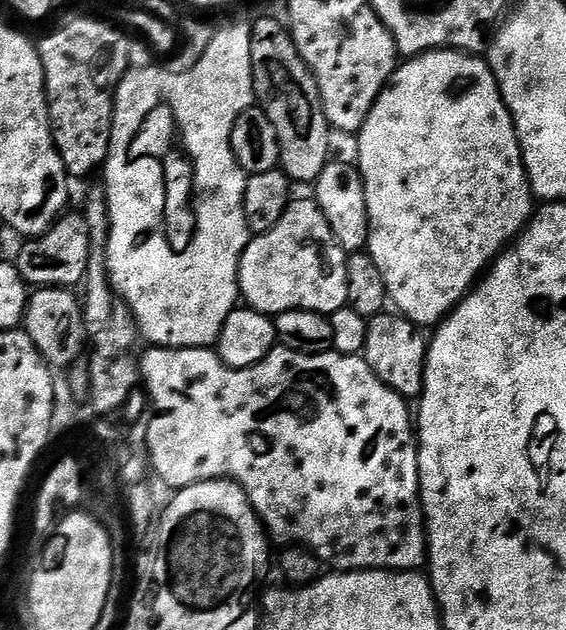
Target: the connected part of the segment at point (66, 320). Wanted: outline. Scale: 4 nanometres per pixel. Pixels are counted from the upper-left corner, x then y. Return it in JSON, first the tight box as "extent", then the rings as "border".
{"extent":[24,287,87,369],"border":[[[40,287],[29,292],[26,300],[24,330],[51,368],[70,369],[79,362],[82,346],[87,346],[86,324],[82,322],[82,303],[73,290],[65,287]]]}

